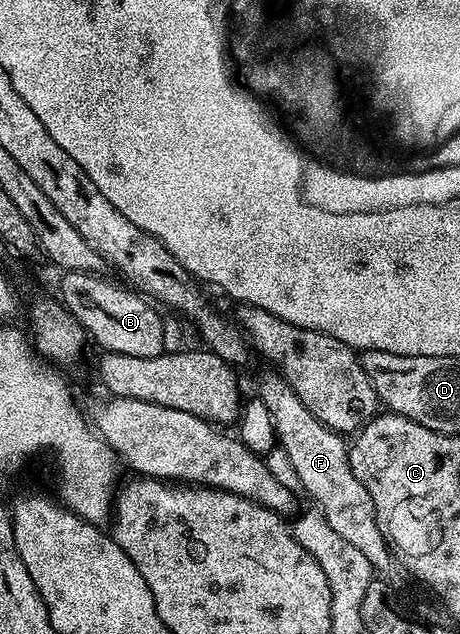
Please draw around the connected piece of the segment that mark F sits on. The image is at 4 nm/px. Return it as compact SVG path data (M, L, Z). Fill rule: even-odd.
M271 372L261 377L256 397L266 405L271 415L277 444L287 452L297 484L315 501L313 504L328 525L359 550L373 570L384 573L382 571L392 565L392 556L376 523L376 505L368 489L360 484L352 470L347 440L344 441L345 438L339 432L320 422L279 372Z

